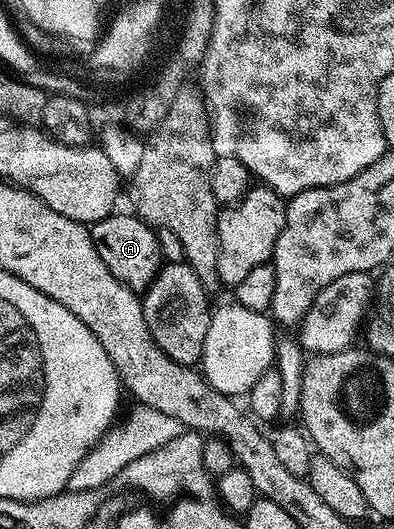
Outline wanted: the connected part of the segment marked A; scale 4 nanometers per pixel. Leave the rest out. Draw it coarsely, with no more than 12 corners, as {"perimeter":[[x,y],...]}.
{"perimeter":[[133,213],[89,227],[100,260],[144,292],[164,265],[159,235]]}

